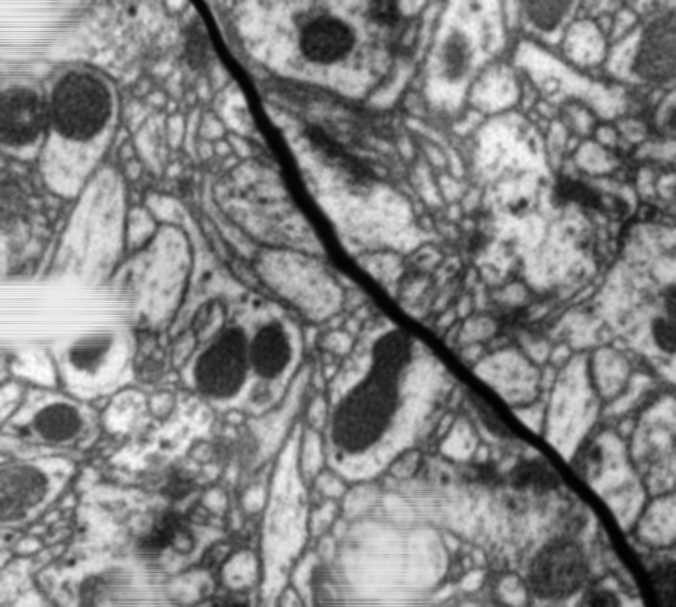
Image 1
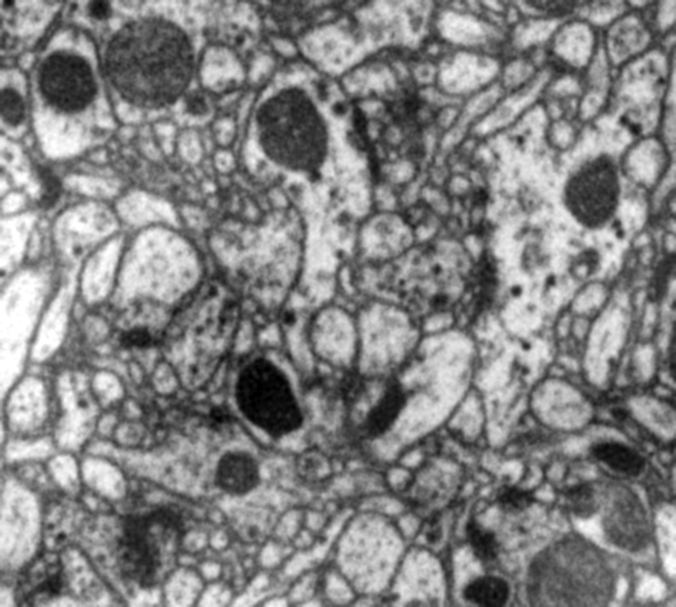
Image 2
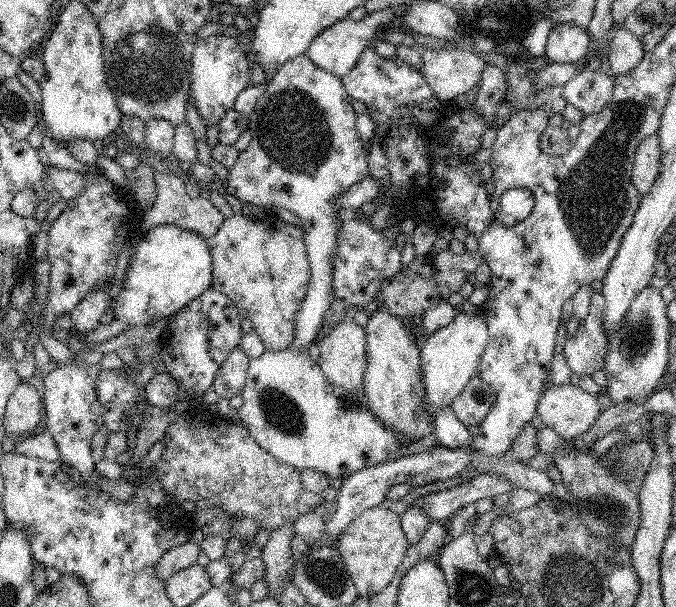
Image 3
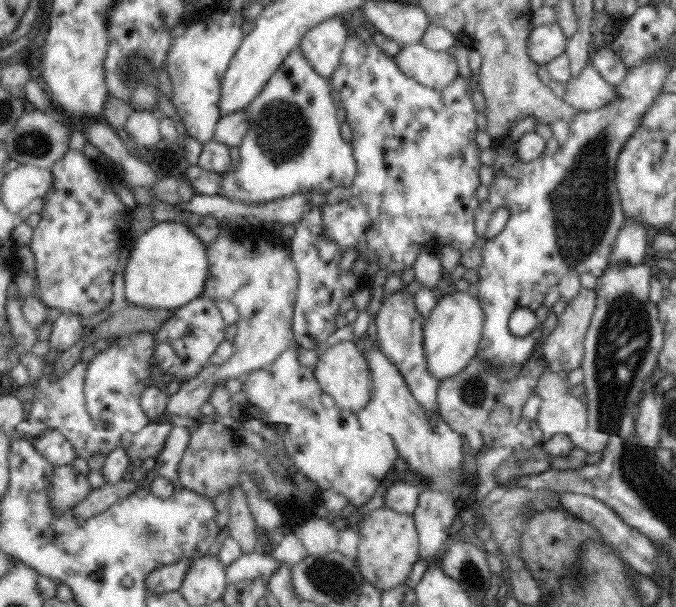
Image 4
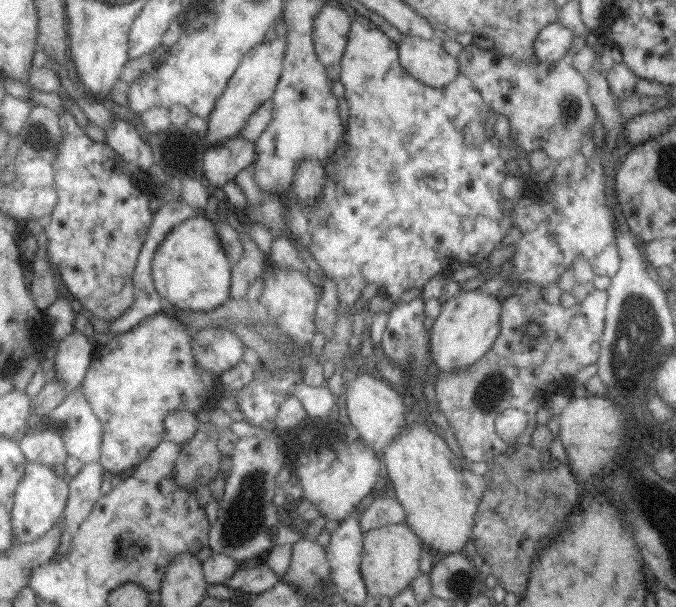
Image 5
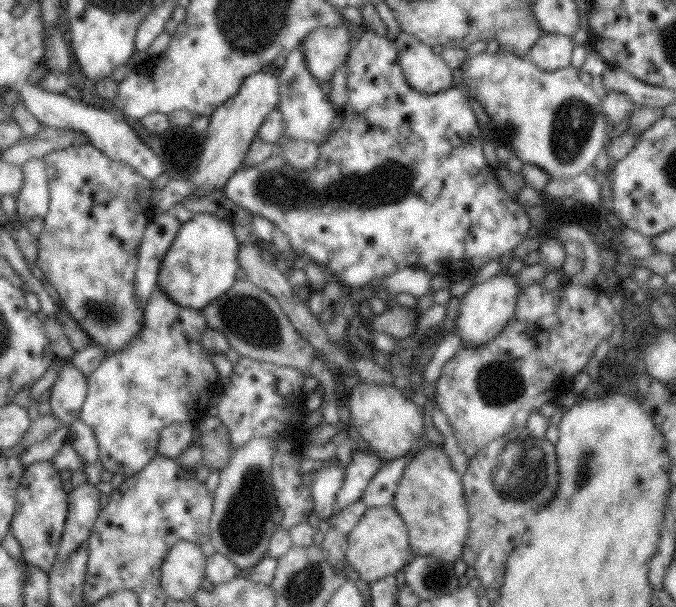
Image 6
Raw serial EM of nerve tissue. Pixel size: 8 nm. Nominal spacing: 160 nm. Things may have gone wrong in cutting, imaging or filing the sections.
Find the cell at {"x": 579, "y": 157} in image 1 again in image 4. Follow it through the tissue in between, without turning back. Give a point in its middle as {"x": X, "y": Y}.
{"x": 657, "y": 172}

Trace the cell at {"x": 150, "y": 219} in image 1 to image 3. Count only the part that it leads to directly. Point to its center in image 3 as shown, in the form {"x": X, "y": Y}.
{"x": 87, "y": 317}

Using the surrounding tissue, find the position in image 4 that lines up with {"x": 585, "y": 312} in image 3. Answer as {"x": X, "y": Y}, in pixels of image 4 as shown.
{"x": 571, "y": 311}

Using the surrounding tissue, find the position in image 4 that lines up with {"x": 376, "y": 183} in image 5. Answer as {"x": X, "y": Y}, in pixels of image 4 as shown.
{"x": 363, "y": 185}

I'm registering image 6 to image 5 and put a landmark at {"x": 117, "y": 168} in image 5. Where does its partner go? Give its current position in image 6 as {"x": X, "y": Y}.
{"x": 114, "y": 172}

